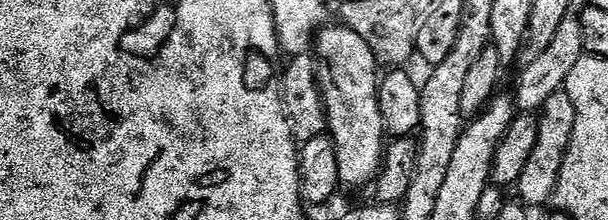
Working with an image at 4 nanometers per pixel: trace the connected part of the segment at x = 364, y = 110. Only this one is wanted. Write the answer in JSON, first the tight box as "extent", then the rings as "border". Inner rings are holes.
{"extent":[315,25,387,187],"border":[[[344,25],[326,26],[316,36],[315,51],[323,64],[323,71],[329,74],[323,83],[323,94],[325,97],[325,117],[327,120],[327,131],[331,136],[333,145],[337,149],[337,177],[342,184],[349,187],[361,187],[364,183],[372,184],[382,174],[381,158],[385,155],[385,139],[387,140],[387,128],[385,125],[385,114],[381,112],[381,100],[379,98],[379,60],[377,54],[355,33],[350,27]]]}

